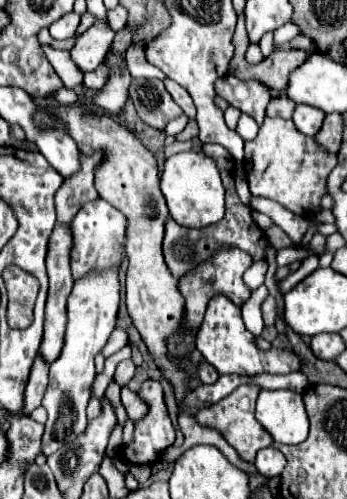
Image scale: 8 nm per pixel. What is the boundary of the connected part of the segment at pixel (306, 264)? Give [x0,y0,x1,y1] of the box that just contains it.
[281,256,319,294]

